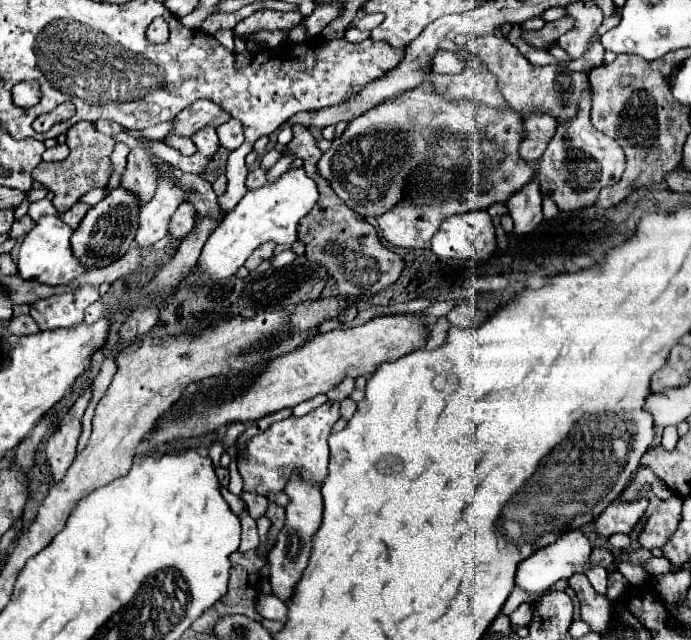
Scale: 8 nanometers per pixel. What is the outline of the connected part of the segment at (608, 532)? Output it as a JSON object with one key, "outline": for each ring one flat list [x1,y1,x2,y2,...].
{"outline":[[640,496,638,500,628,502,628,504,612,502,596,518,596,530,606,538,610,538,612,534,618,534,618,532,628,534,636,526,636,522,642,518,646,506,648,506,648,496]]}

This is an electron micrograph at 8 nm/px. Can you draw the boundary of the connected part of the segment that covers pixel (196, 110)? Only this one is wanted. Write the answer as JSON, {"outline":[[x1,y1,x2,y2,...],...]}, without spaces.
{"outline":[[200,100,200,102,194,102,192,106,186,106,182,112,178,112,172,118,172,132,168,136,176,134,176,136,192,138,200,128,204,126,216,128,228,120,230,120,230,114,220,110,220,106,208,100]]}

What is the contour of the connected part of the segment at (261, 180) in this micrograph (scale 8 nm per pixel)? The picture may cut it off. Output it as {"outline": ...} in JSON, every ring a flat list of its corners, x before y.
{"outline":[[256,168,256,170,252,170,252,172,248,174,248,178,246,178,246,188,248,188,248,190,256,190,256,188,260,188,260,186,264,186,264,184,266,184,266,170]]}

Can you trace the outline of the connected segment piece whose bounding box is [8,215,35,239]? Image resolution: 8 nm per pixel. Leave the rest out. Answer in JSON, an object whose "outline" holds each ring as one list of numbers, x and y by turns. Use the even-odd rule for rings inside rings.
{"outline":[[23,216,20,220,15,220,8,234,10,238,17,239,25,236,33,227,35,222,28,216]]}

